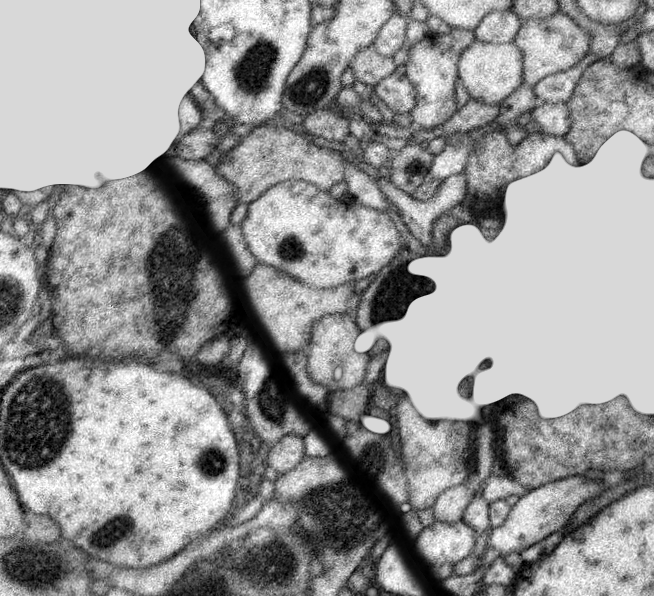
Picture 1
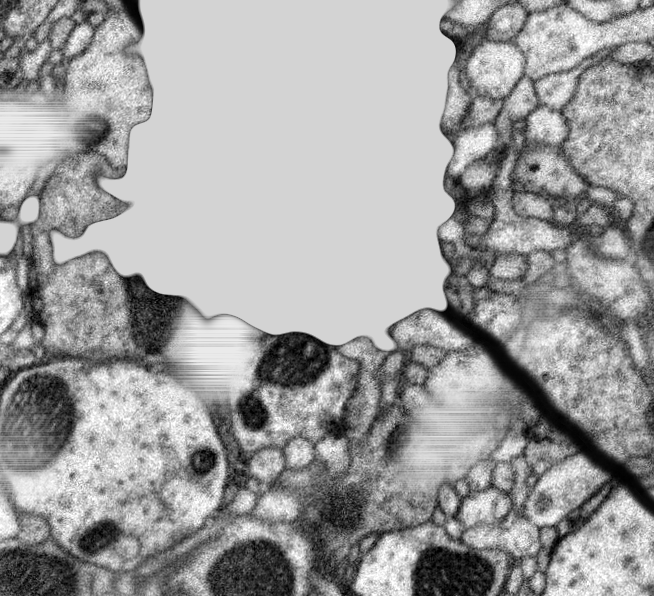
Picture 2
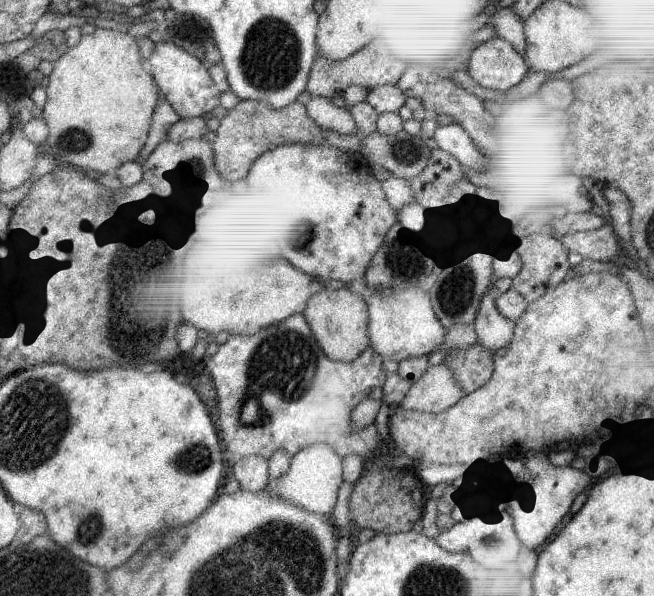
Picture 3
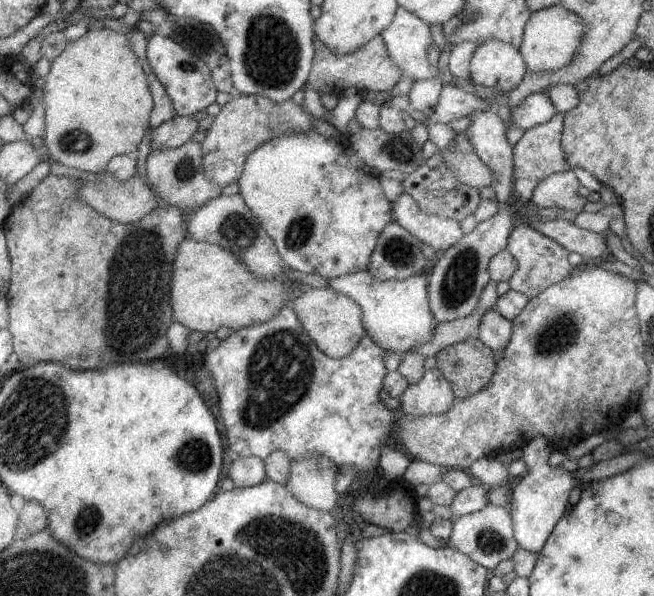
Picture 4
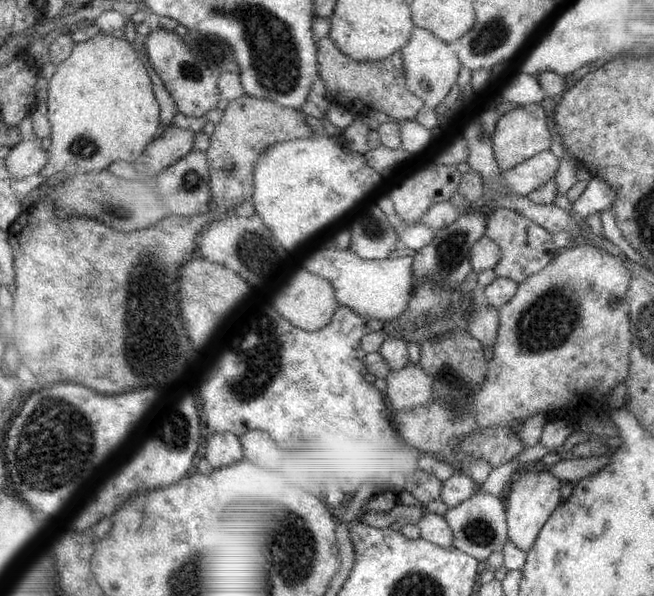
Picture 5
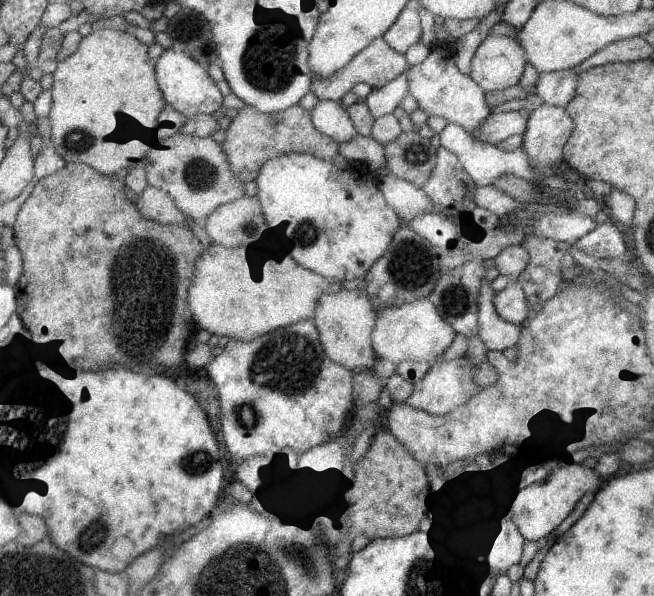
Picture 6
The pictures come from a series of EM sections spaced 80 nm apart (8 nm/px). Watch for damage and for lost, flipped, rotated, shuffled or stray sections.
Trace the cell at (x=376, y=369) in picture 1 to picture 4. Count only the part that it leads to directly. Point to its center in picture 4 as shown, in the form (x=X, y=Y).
(x=396, y=315)

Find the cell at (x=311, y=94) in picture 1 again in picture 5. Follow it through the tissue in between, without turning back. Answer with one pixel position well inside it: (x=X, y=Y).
(x=374, y=17)

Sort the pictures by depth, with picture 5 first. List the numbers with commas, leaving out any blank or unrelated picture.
5, 4, 3, 6, 2, 1

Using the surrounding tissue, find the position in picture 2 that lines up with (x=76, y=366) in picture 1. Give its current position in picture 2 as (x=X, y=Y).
(x=74, y=365)

